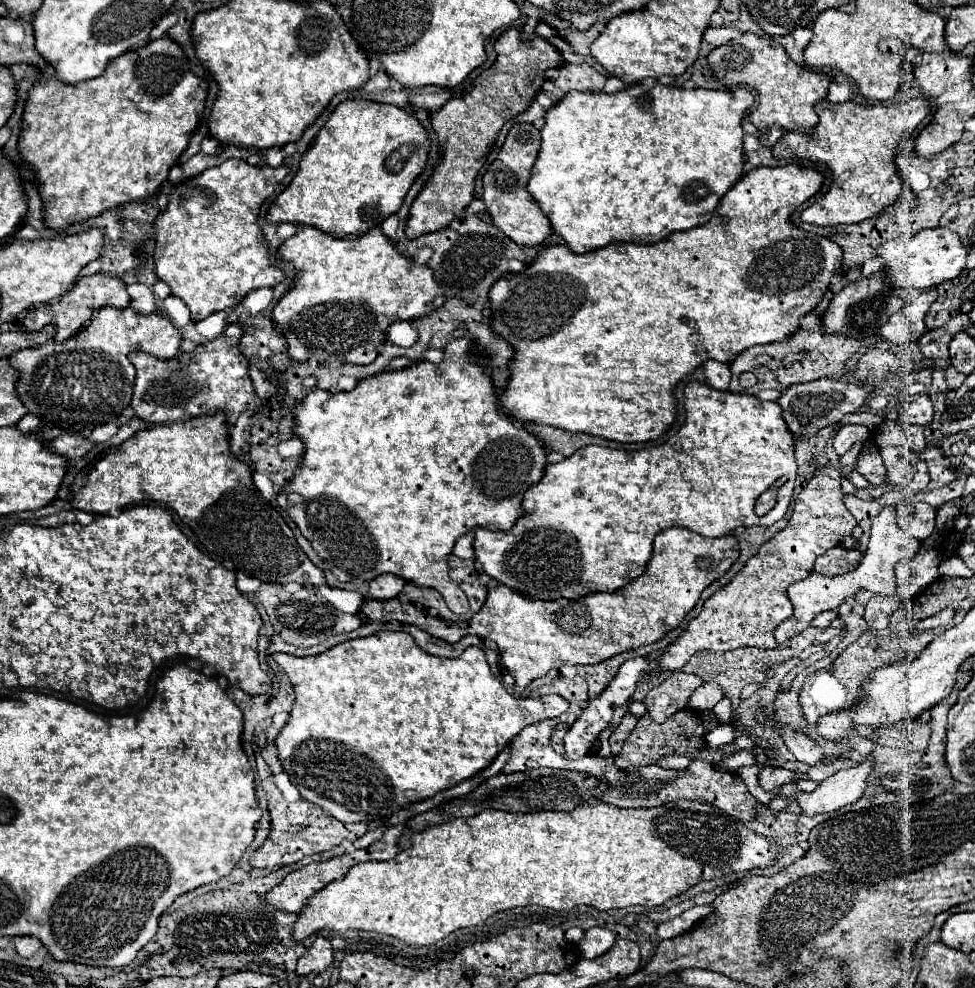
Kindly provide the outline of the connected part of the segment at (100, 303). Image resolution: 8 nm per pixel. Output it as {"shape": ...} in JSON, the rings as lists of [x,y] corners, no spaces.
{"shape":[[[91,275],[91,277],[83,277],[77,281],[77,285],[63,295],[59,301],[43,305],[39,309],[33,309],[27,313],[27,317],[23,319],[23,329],[25,331],[41,331],[45,325],[55,325],[55,343],[63,343],[67,341],[71,335],[75,335],[79,329],[87,327],[93,309],[99,307],[117,307],[117,309],[125,309],[129,305],[129,293],[125,289],[125,283],[121,279],[115,279],[111,275]]]}

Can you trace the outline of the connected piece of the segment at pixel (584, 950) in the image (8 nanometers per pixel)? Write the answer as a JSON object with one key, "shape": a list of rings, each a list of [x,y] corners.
{"shape":[[[593,927],[587,929],[583,939],[579,941],[579,949],[581,955],[587,959],[595,959],[599,955],[603,955],[605,951],[609,951],[609,947],[613,947],[615,943],[615,935],[607,929],[607,927]]]}

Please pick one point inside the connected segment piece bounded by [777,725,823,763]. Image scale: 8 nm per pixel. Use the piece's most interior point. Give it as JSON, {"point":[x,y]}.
{"point":[801,746]}

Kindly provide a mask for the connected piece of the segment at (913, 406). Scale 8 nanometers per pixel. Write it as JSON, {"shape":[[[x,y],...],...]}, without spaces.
{"shape":[[[927,393],[915,395],[913,401],[905,407],[905,411],[901,413],[901,423],[919,423],[919,425],[927,425],[933,421],[933,403],[929,399]]]}

